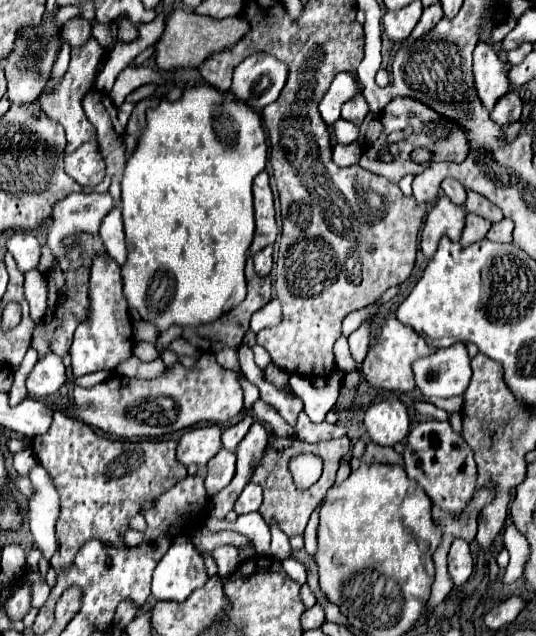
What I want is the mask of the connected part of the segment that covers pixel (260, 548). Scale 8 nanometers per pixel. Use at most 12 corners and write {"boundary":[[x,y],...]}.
{"boundary":[[258,512],[236,522],[208,518],[212,532],[234,530],[252,540],[258,556],[270,556],[271,534]]}

